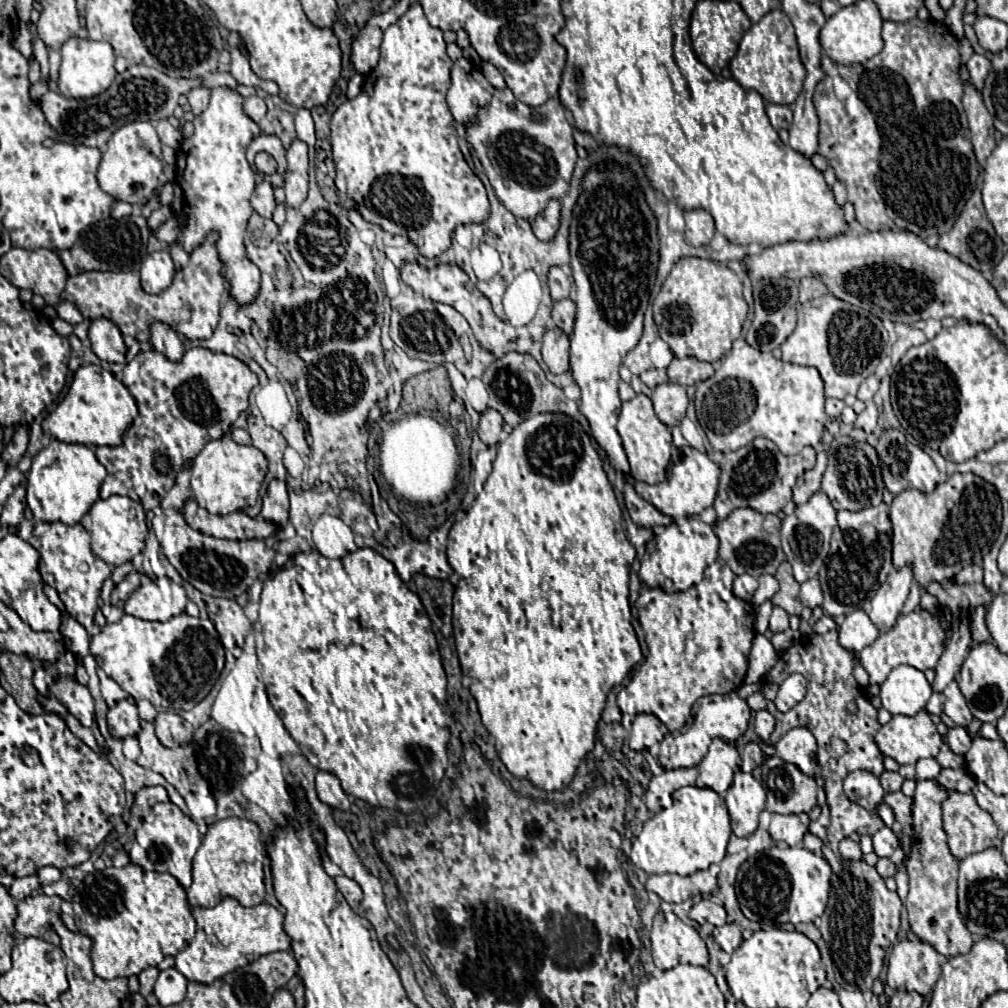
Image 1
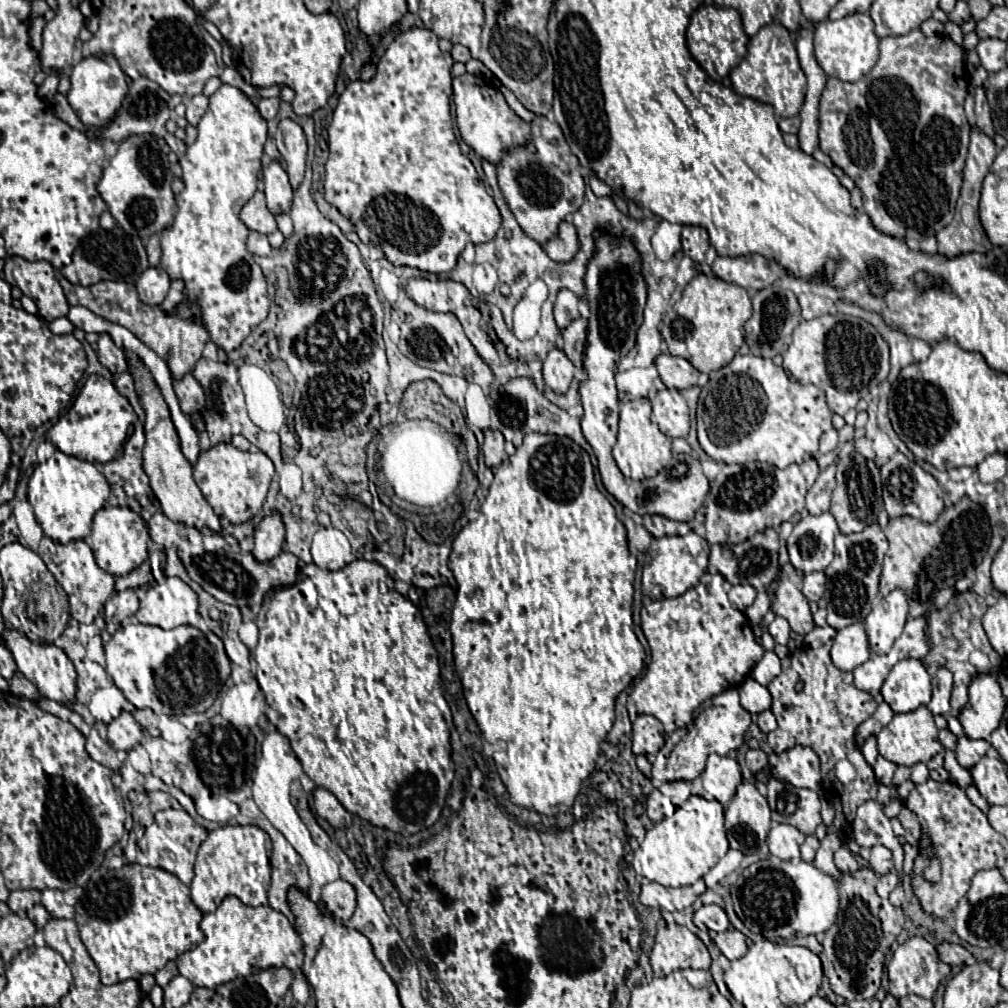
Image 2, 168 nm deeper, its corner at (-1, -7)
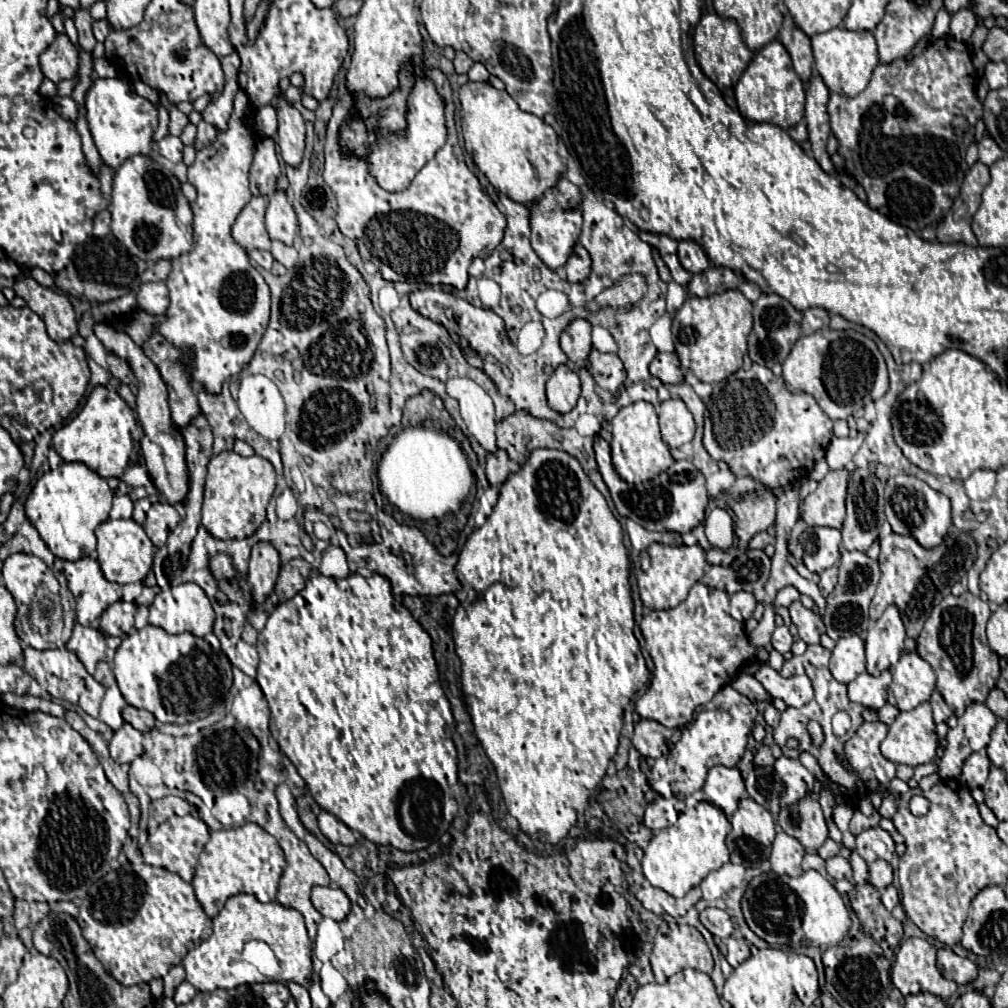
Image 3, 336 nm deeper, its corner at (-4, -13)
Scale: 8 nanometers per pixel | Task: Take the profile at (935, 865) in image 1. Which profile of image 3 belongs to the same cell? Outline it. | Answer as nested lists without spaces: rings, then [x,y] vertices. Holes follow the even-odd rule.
[[[951,949],[937,951],[937,967],[945,979],[955,981],[957,985],[967,985],[977,979],[977,965],[967,957],[955,955]]]

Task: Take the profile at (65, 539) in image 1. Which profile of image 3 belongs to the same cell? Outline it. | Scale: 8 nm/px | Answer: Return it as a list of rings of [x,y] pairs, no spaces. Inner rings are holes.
[[[83,557],[73,563],[55,559],[53,569],[63,573],[67,589],[77,601],[77,623],[81,625],[91,625],[109,605],[119,601],[123,595],[121,585],[107,581],[99,563],[91,557]]]

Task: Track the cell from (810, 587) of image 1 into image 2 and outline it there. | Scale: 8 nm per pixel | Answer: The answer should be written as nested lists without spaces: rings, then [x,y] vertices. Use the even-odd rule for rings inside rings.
[[[814,573],[814,575],[806,575],[804,577],[804,597],[808,601],[820,601],[820,597],[824,595],[824,583],[826,583],[826,577],[824,573]]]

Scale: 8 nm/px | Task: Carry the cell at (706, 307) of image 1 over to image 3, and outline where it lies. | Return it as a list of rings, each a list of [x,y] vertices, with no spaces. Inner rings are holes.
[[[729,289],[719,295],[711,297],[687,297],[681,309],[673,317],[673,339],[675,339],[675,353],[679,355],[679,361],[683,367],[687,367],[699,381],[703,383],[719,383],[731,373],[735,373],[743,365],[743,355],[747,353],[747,335],[753,327],[753,315],[751,315],[751,303],[747,297],[737,291]]]

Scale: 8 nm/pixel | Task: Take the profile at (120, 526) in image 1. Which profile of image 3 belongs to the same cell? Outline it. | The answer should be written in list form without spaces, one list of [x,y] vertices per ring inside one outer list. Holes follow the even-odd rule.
[[[107,519],[103,521],[97,531],[97,553],[99,553],[99,565],[103,575],[109,581],[115,581],[119,585],[125,583],[143,583],[143,579],[147,577],[151,563],[153,563],[153,553],[155,553],[155,545],[149,541],[147,533],[143,531],[143,527],[139,523],[135,523],[133,519]]]

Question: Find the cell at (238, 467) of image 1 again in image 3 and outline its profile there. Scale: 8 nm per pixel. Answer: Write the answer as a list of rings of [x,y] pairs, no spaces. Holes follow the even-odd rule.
[[[223,451],[209,461],[205,499],[203,499],[203,527],[215,539],[247,539],[265,521],[265,509],[275,491],[275,469],[263,457],[241,457],[235,451]]]

